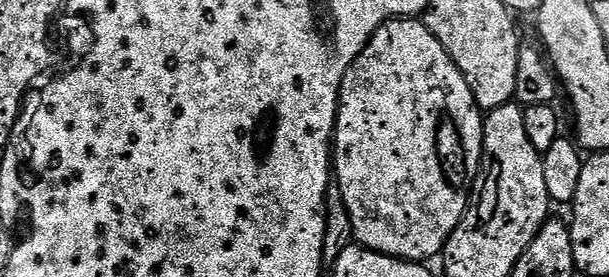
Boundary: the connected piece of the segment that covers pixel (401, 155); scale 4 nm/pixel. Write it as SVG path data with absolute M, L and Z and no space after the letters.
M415 17L391 19L382 23L373 33L365 49L351 63L345 73L343 84L339 90L339 112L335 118L335 133L333 136L333 179L343 194L347 212L351 218L351 233L354 242L369 251L379 251L382 255L392 255L395 259L409 259L412 261L431 261L440 254L444 245L449 241L453 229L463 219L469 204L473 199L473 188L481 175L483 162L483 120L484 112L475 104L473 93L465 81L465 77L457 69L457 65L445 53L441 41L429 33L426 22Z

